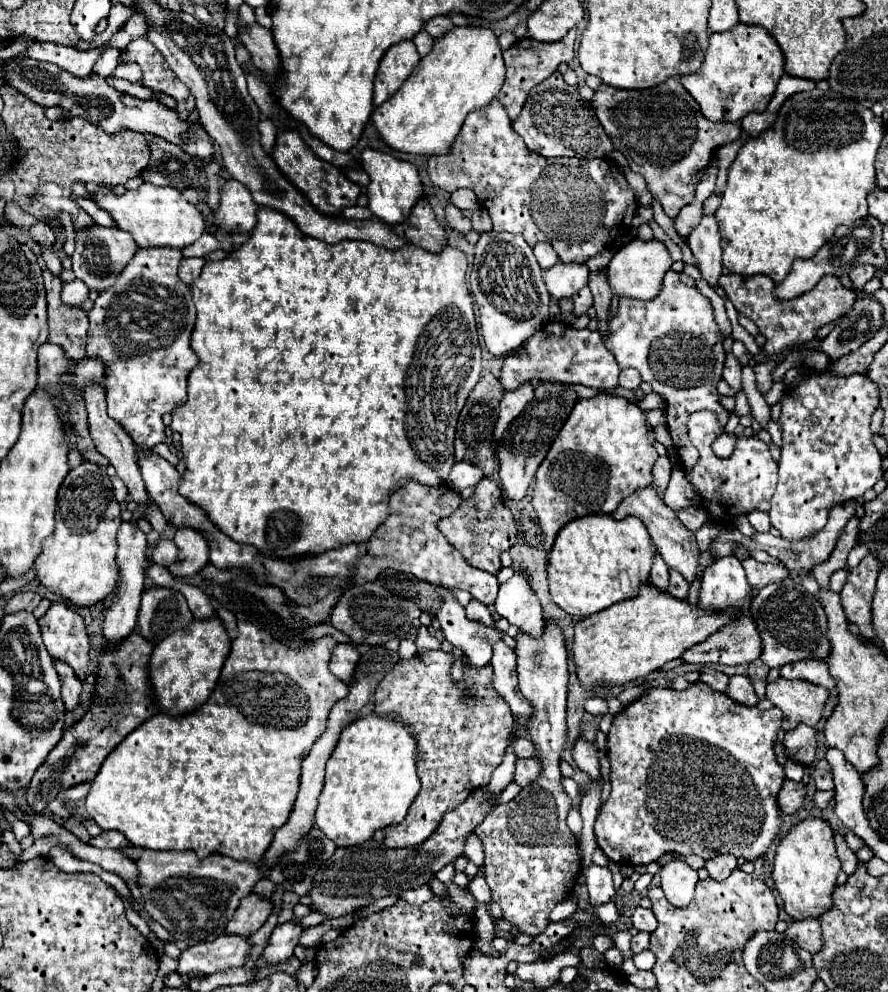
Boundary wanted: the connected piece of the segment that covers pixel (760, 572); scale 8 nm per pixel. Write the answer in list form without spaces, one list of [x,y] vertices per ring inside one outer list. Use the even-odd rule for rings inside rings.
[[[749,557],[749,561],[743,561],[743,567],[747,571],[747,581],[753,589],[761,589],[769,583],[781,581],[785,577],[789,577],[789,571],[783,565],[771,565],[771,563],[759,563],[753,557]]]

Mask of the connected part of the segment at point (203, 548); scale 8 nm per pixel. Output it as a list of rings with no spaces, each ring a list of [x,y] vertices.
[[[179,527],[175,537],[175,545],[179,547],[179,563],[173,563],[169,571],[177,577],[193,575],[201,571],[209,563],[209,545],[205,539],[205,533],[193,527]]]

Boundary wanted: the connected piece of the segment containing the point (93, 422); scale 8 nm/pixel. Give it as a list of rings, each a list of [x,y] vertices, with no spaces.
[[[87,385],[85,389],[85,405],[87,405],[87,413],[89,413],[89,429],[91,429],[91,437],[93,437],[93,443],[97,447],[97,451],[101,455],[105,455],[109,459],[109,463],[115,467],[117,475],[123,479],[123,483],[127,485],[129,489],[129,495],[131,499],[137,503],[137,505],[145,505],[149,507],[153,501],[147,493],[147,489],[143,487],[143,479],[141,479],[141,473],[139,473],[139,467],[137,467],[137,459],[135,459],[135,447],[129,439],[129,435],[123,431],[123,427],[119,427],[119,423],[115,423],[115,419],[111,419],[107,415],[107,403],[105,403],[105,391],[99,387],[99,385]]]

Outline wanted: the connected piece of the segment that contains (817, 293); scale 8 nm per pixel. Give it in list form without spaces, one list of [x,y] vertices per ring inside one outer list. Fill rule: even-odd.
[[[723,273],[719,277],[719,287],[725,291],[727,299],[735,305],[735,309],[743,315],[747,315],[757,327],[759,327],[759,333],[765,335],[765,345],[761,349],[761,353],[767,357],[763,363],[755,365],[755,375],[757,375],[757,389],[765,395],[771,385],[773,385],[773,371],[775,367],[779,365],[775,355],[793,347],[793,345],[801,345],[801,343],[809,343],[815,339],[817,331],[835,321],[837,317],[845,315],[855,299],[857,299],[857,293],[853,293],[851,289],[843,287],[839,283],[837,277],[833,275],[827,275],[823,277],[811,291],[795,297],[795,299],[789,299],[789,301],[781,301],[775,297],[775,283],[773,279],[767,279],[765,275],[755,275],[755,277],[749,277],[749,275],[735,275],[735,273]]]

